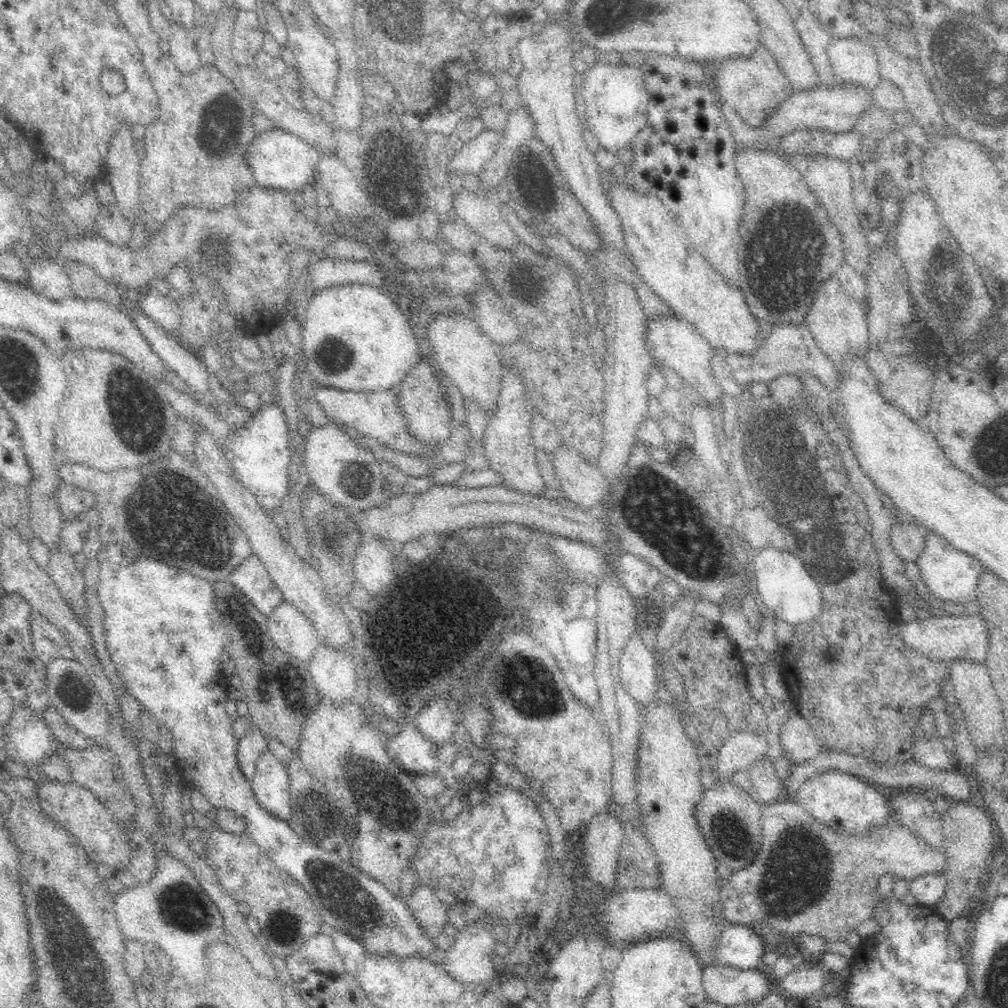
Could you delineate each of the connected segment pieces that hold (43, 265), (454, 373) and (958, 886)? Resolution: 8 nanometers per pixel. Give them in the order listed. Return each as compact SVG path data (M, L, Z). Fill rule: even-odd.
M50 258L34 260L28 272L28 286L53 301L73 296L71 282L62 265Z
M456 311L438 313L438 316L430 319L424 340L430 340L432 354L428 356L432 362L436 362L442 368L446 380L448 378L452 382L456 380L462 396L476 400L476 404L468 402L468 405L479 406L488 414L488 410L494 408L496 404L500 390L500 374L502 374L500 360L496 356L492 340L488 340L488 336L470 318Z
M950 802L948 810L942 814L942 829L944 836L942 851L944 852L948 864L948 871L946 874L947 886L942 901L937 904L935 909L947 923L962 916L962 913L968 909L967 906L970 898L977 891L977 888L983 885L987 873L988 862L996 849L995 844L997 842L995 838L993 838L992 822L990 822L990 820L991 818L985 809L970 806L967 802Z

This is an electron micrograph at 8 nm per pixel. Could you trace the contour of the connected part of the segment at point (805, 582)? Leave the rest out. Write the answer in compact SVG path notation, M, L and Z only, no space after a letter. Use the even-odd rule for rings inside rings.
M773 547L752 552L752 568L754 568L754 589L760 594L763 605L768 608L774 618L790 623L793 628L816 618L821 611L823 598L820 587L804 564L788 554Z

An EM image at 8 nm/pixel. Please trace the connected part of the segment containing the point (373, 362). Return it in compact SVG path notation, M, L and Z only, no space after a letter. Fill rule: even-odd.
M338 286L311 296L305 303L306 320L302 324L303 333L298 339L303 344L306 357L306 370L314 384L330 386L343 391L368 391L397 389L406 379L410 370L420 360L418 356L418 340L410 328L406 314L396 305L388 294L372 286Z

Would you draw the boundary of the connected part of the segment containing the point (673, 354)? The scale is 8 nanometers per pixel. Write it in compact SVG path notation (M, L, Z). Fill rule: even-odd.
M676 314L666 316L666 318L650 319L648 328L646 328L646 348L650 350L652 358L658 364L668 366L670 370L678 372L686 382L696 386L710 404L718 402L720 390L716 390L716 382L712 376L712 368L710 368L710 346L690 322L678 318Z

